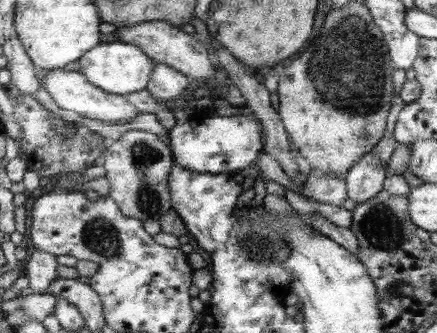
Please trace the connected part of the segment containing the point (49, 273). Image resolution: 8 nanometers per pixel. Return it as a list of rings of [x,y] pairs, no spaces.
[[[34,249],[30,260],[24,266],[25,276],[28,276],[29,287],[36,293],[44,294],[51,282],[58,277],[58,264],[56,256],[51,252]]]

